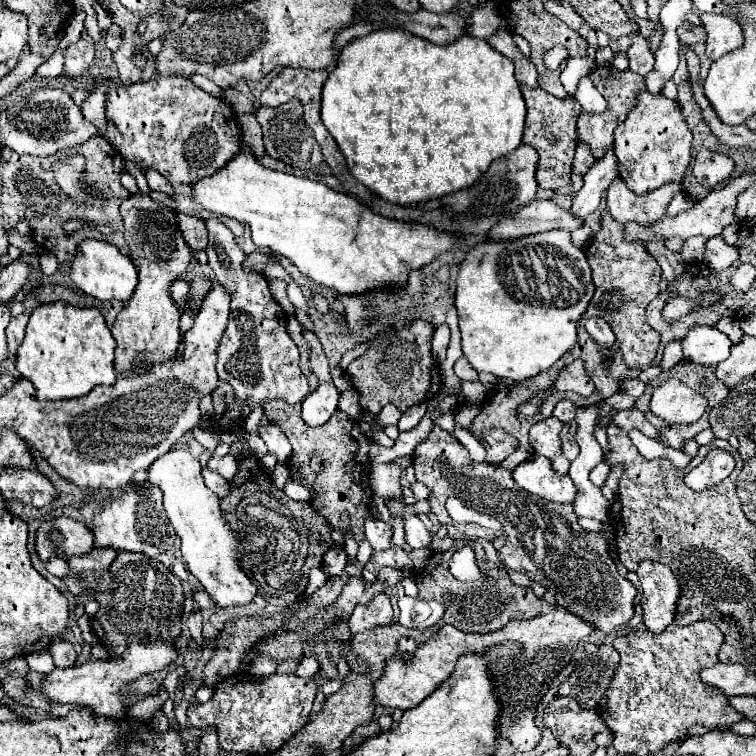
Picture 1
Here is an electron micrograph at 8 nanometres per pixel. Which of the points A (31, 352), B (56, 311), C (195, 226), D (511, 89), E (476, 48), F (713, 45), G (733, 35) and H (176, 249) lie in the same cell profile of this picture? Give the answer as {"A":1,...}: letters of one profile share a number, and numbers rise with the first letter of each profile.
{"A":1,"B":1,"C":2,"D":3,"E":3,"F":4,"G":4,"H":5}

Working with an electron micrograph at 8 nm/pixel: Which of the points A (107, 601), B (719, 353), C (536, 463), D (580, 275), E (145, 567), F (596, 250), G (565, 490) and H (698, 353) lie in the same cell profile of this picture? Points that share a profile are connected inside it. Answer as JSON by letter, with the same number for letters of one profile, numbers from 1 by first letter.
{"A":1,"B":2,"C":3,"D":4,"E":1,"F":5,"G":3,"H":2}

